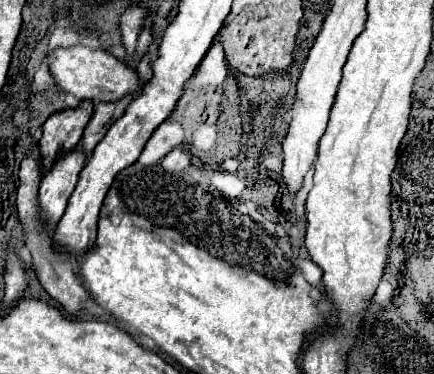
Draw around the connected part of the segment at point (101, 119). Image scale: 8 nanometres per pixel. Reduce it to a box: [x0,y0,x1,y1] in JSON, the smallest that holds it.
[80,98,128,158]

